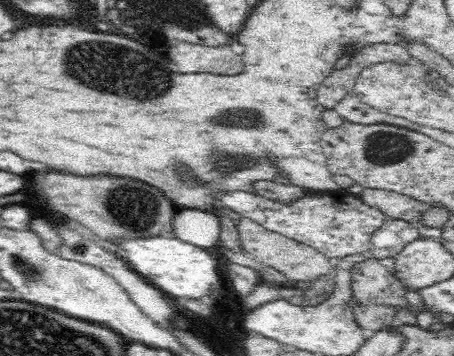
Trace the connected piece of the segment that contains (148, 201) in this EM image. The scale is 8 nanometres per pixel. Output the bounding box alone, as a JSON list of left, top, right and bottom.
[30,172,177,241]

